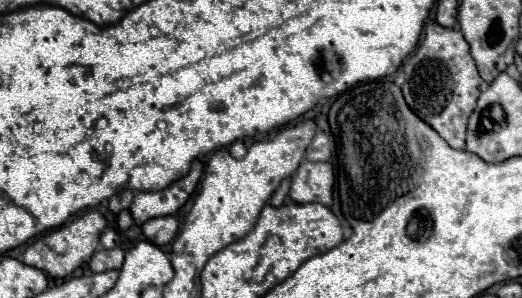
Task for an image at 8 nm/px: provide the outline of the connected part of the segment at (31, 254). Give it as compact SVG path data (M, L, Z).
M89 210L85 214L81 214L77 220L49 232L47 236L35 240L23 254L23 262L29 264L29 266L35 266L55 278L65 278L69 274L73 274L79 266L87 264L89 258L93 256L93 252L97 250L99 246L99 236L101 232L105 230L107 226L107 220L101 212L97 210Z

